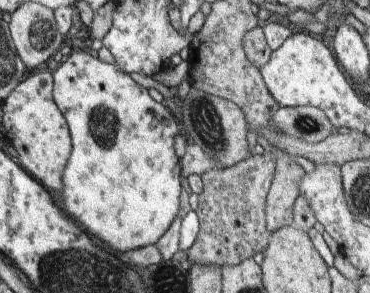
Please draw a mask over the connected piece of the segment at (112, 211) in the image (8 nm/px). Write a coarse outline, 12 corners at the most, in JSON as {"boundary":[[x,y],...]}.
{"boundary":[[74,50],[62,210],[117,254],[182,213],[175,117]]}

